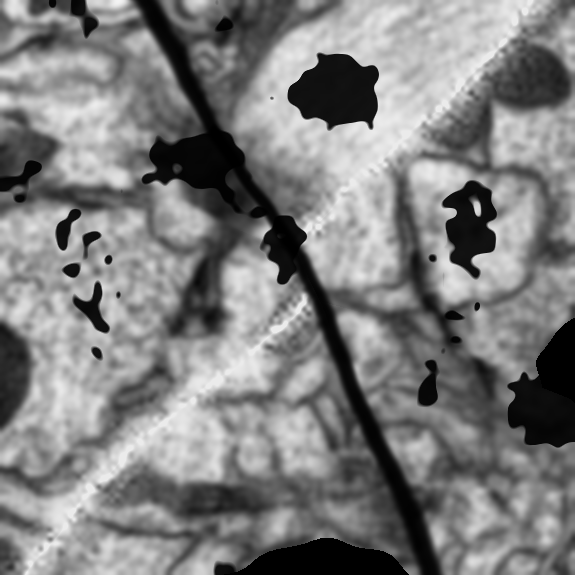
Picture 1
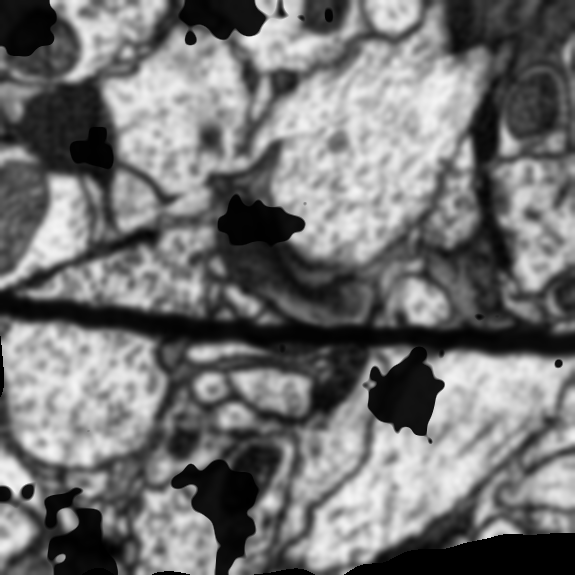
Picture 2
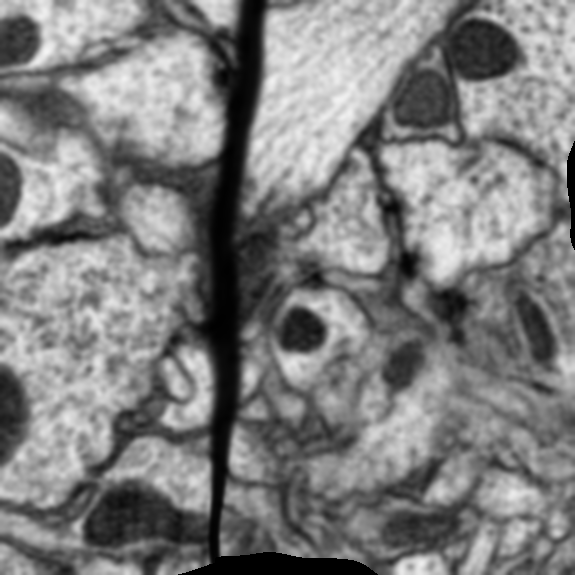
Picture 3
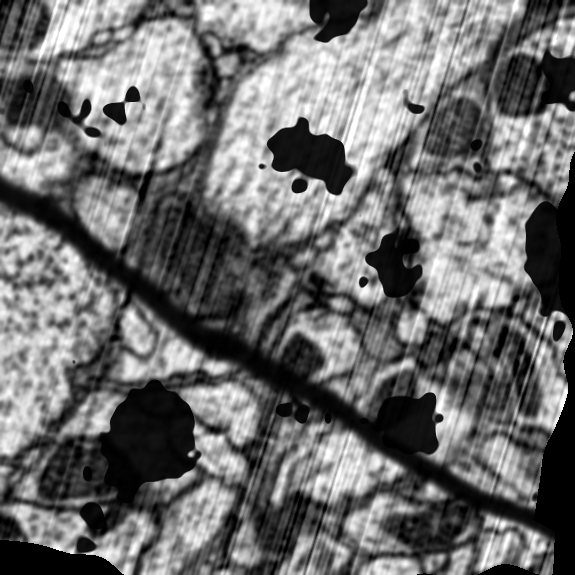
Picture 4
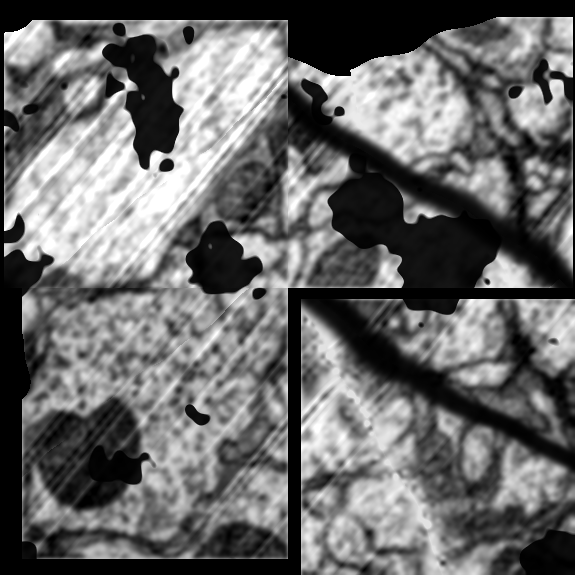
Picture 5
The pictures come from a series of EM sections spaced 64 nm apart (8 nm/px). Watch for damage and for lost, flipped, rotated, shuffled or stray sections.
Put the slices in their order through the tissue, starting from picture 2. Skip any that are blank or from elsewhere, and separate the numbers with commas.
2, 4, 3, 5, 1

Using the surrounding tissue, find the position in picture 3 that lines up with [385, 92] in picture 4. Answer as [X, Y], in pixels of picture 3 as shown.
[347, 70]

